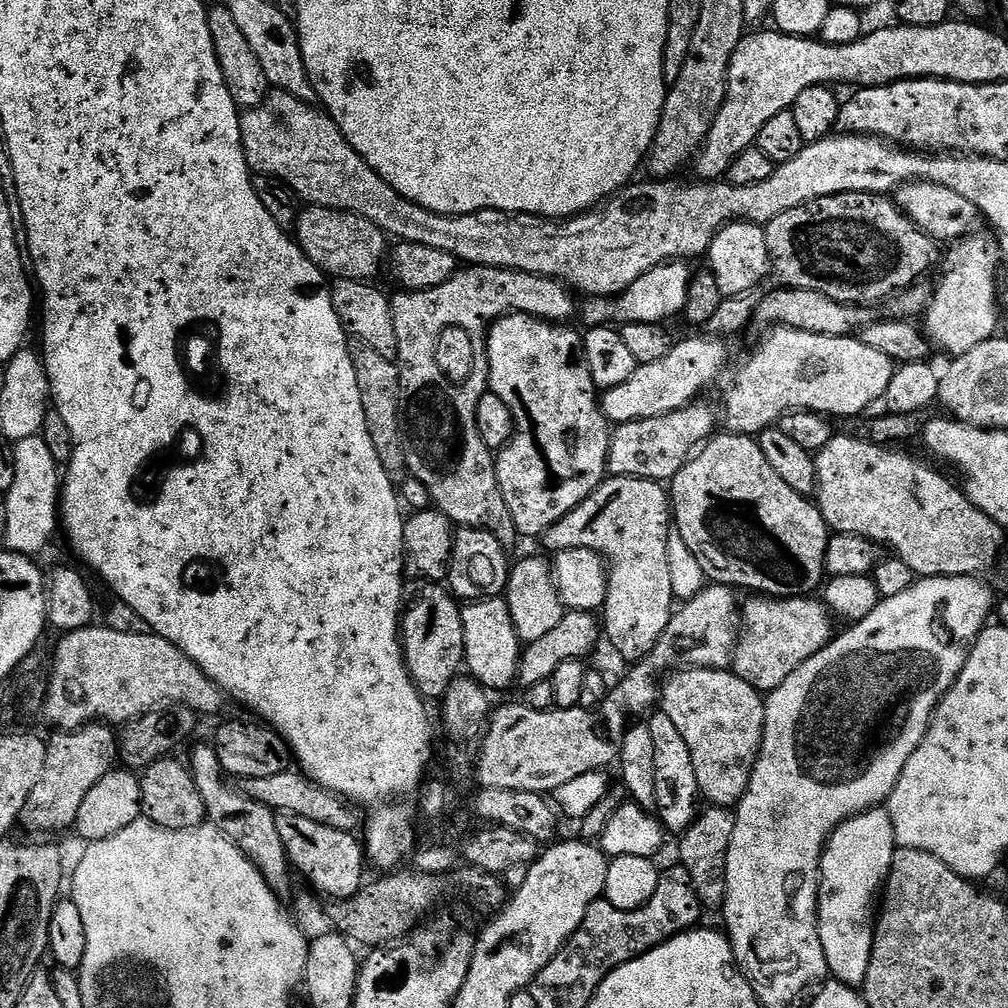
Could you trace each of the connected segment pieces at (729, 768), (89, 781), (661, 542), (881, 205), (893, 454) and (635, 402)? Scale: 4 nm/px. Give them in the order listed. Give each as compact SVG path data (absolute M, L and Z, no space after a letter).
M682 668L667 679L659 689L658 704L690 749L701 797L709 805L732 808L748 789L760 753L765 697L730 670Z
M93 722L91 724L84 724L80 728L71 730L56 730L51 733L52 737L47 737L46 743L48 749L46 750L46 762L42 765L42 774L38 777L38 783L34 785L34 790L30 790L30 798L26 802L26 806L20 811L19 823L25 824L32 832L60 832L63 828L71 829L78 818L78 806L82 806L82 801L86 799L86 794L90 794L91 788L105 776L107 772L113 771L114 768L114 753L118 748L118 736L109 725L103 722Z
M612 476L599 484L581 504L574 506L574 510L554 522L542 536L542 542L551 550L589 548L604 561L608 574L608 593L602 609L602 632L606 640L612 643L613 650L621 652L628 662L639 662L652 653L674 611L668 557L669 531L670 496L663 483L637 476Z
M843 192L842 194L834 194L833 196L814 198L802 206L794 206L790 210L786 210L786 214L778 214L778 218L771 220L764 228L764 233L766 234L768 262L774 276L780 279L779 283L781 285L789 288L810 290L811 292L822 294L826 298L834 298L843 304L854 304L857 306L876 306L879 300L886 299L885 301L887 301L889 298L895 297L897 294L903 292L905 288L913 287L913 285L919 281L916 280L919 276L924 276L931 270L932 263L936 260L936 248L938 248L937 241L923 232L923 230L896 205L895 199L875 192Z
M847 434L833 435L832 440L826 442L824 449L815 453L814 459L816 461L814 503L820 509L822 518L833 533L845 532L846 534L854 534L855 536L875 541L876 544L887 549L889 553L895 554L902 562L906 562L906 566L910 566L912 573L920 578L925 576L975 576L977 578L984 578L987 577L987 572L995 570L996 559L999 558L1000 551L1004 548L1006 530L1001 524L994 522L982 510L978 510L978 506L974 506L974 502L970 502L970 498L964 493L963 487L956 485L955 488L942 473L935 472L932 468L927 468L922 461L915 460L912 456L907 456L904 450L897 450L895 447L883 444L871 444Z
M704 336L677 339L670 354L664 355L660 361L637 364L634 374L630 374L622 386L603 389L599 402L609 425L658 418L699 401L708 384L718 383L720 375L728 368L728 348L724 345L727 343L720 338Z

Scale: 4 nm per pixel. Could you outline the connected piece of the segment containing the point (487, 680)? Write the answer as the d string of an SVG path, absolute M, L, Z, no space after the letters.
M489 598L468 602L461 607L460 613L464 631L464 664L467 675L485 690L510 687L515 683L520 668L522 642L514 630L507 599Z

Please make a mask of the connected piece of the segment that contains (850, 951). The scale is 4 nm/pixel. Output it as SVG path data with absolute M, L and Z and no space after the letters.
M884 806L870 808L844 821L832 831L831 838L824 846L824 855L820 858L820 893L816 903L818 934L822 938L822 950L826 954L831 979L839 980L847 988L859 989L866 978L866 970L870 970L870 954L878 919L878 897L887 881L897 847L892 819Z

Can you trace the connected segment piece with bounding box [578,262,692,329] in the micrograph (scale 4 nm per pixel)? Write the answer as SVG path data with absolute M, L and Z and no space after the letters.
M665 262L646 270L619 296L588 296L579 309L579 319L584 319L583 327L603 328L605 326L626 325L630 322L654 322L664 324L671 316L676 316L688 304L688 291L692 288L692 272L684 262Z

